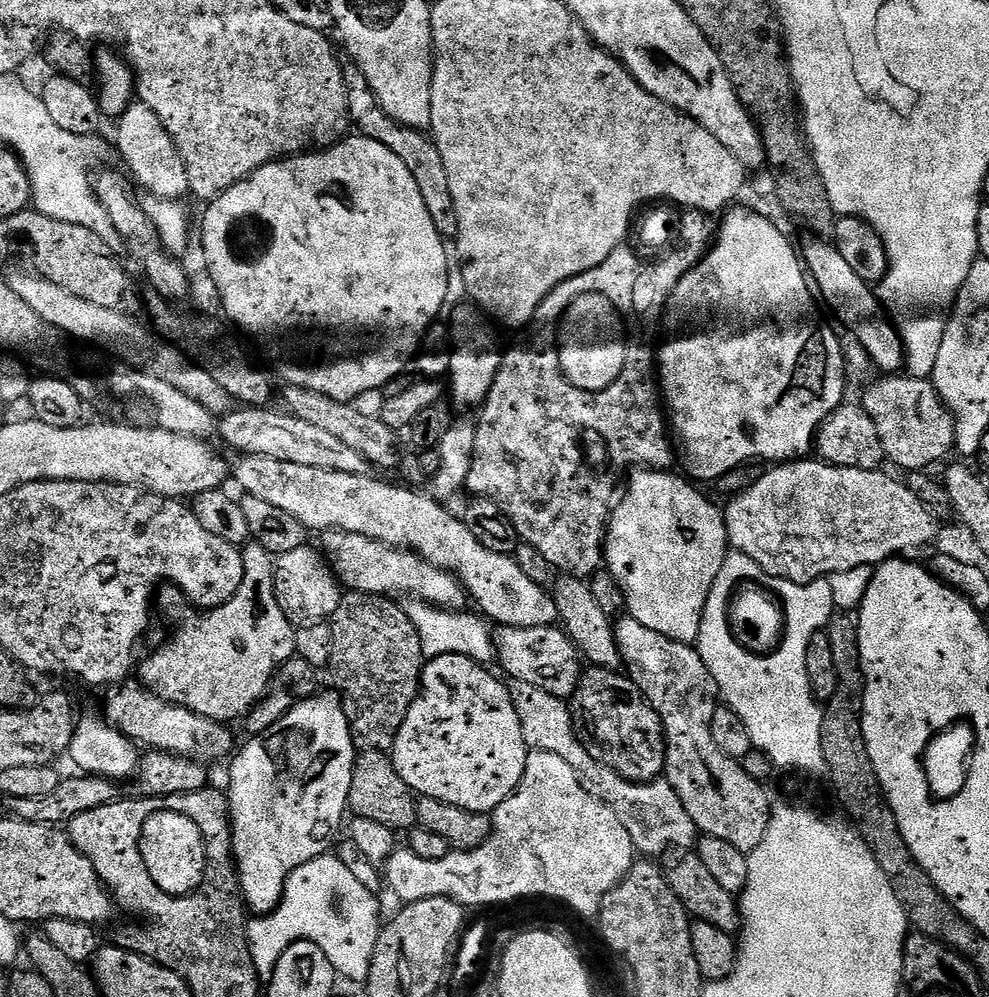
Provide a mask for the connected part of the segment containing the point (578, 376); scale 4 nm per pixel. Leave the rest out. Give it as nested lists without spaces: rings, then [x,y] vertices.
[[[586,294],[574,300],[564,315],[558,338],[560,365],[568,383],[582,392],[600,392],[621,376],[628,355],[621,321],[621,315],[604,295]]]

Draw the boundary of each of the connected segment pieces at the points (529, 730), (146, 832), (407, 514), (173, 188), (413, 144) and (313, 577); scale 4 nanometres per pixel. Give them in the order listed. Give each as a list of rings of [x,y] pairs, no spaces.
[[[512,680],[508,684],[508,693],[522,726],[522,738],[529,749],[566,758],[566,763],[578,774],[582,790],[614,810],[618,822],[626,826],[626,834],[630,834],[632,844],[641,857],[660,858],[656,856],[662,855],[667,848],[695,849],[698,839],[696,827],[690,814],[686,814],[686,806],[682,806],[682,798],[678,798],[674,786],[670,786],[667,779],[653,780],[651,784],[635,784],[624,780],[602,762],[590,758],[590,750],[582,746],[572,725],[571,707],[561,697],[546,694],[546,690],[538,690],[538,686],[530,686],[530,682],[521,680]]]
[[[156,811],[148,816],[139,836],[139,852],[151,880],[163,893],[188,896],[204,881],[207,856],[201,830],[193,819],[177,811]]]
[[[265,456],[239,457],[240,461],[234,468],[234,480],[240,483],[241,493],[259,498],[270,506],[278,506],[278,510],[286,510],[302,526],[313,533],[349,532],[358,536],[365,536],[374,542],[389,544],[392,548],[399,548],[406,552],[415,552],[435,568],[451,572],[457,577],[468,593],[471,603],[477,604],[479,611],[489,621],[506,628],[538,628],[553,627],[559,621],[560,615],[551,595],[543,587],[536,585],[522,574],[522,567],[512,556],[494,554],[494,550],[486,550],[474,534],[464,524],[459,515],[451,516],[443,503],[432,499],[431,495],[420,490],[413,490],[401,486],[399,483],[383,484],[374,480],[370,474],[358,476],[356,474],[342,474],[338,470],[314,470],[314,466],[298,466],[294,462],[278,462],[274,458]]]
[[[134,102],[120,115],[115,124],[116,144],[114,140],[114,148],[115,151],[116,148],[120,151],[120,156],[124,159],[125,166],[129,168],[127,171],[130,173],[131,179],[137,185],[140,183],[145,188],[145,193],[148,196],[156,196],[160,200],[183,201],[189,195],[186,162],[182,158],[182,154],[178,154],[178,150],[170,138],[170,134],[166,134],[166,126],[162,126],[162,122],[158,122],[158,114],[154,114],[154,110],[150,110],[150,106]]]
[[[348,62],[344,64],[344,81],[348,91],[348,110],[354,121],[357,133],[366,138],[374,138],[374,142],[382,142],[382,146],[390,146],[406,166],[414,174],[414,182],[418,182],[418,190],[422,190],[422,199],[426,201],[426,210],[434,226],[438,226],[438,234],[445,238],[454,238],[458,234],[458,210],[454,210],[454,197],[450,195],[450,181],[446,175],[446,162],[442,162],[442,154],[438,152],[436,141],[427,131],[408,128],[399,124],[386,112],[374,98],[374,90],[370,90],[370,82],[366,82],[366,74],[358,70],[358,66]]]
[[[304,545],[277,557],[275,561],[275,594],[288,619],[299,627],[323,623],[331,619],[338,608],[343,591],[332,569],[319,549]]]

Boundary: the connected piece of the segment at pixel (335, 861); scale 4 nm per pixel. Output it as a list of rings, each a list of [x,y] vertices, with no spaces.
[[[325,854],[298,866],[286,882],[280,905],[270,913],[252,918],[256,920],[247,921],[248,945],[256,973],[262,978],[271,977],[278,958],[291,944],[309,940],[330,958],[337,977],[367,981],[382,919],[375,894],[364,884],[365,881],[355,877],[336,854]]]

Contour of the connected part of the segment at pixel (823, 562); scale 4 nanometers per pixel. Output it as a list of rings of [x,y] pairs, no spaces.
[[[801,458],[791,462],[780,462],[775,466],[769,467],[750,490],[742,494],[731,497],[727,501],[728,508],[723,509],[726,530],[728,531],[728,543],[733,549],[736,548],[748,560],[753,560],[755,567],[763,572],[769,572],[773,576],[789,580],[795,584],[809,584],[815,580],[822,580],[839,571],[852,570],[854,567],[866,566],[867,564],[879,566],[886,560],[899,557],[901,554],[912,554],[915,548],[928,548],[936,538],[938,523],[934,517],[933,509],[929,508],[908,489],[907,483],[895,480],[892,476],[887,476],[884,470],[871,472],[861,468],[839,468],[833,464],[826,464],[819,458]]]

